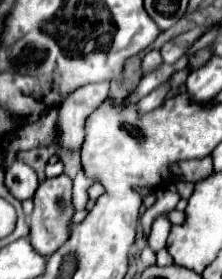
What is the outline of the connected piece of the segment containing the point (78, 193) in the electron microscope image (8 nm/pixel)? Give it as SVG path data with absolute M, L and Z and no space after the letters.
M80 168L80 172L74 178L74 206L78 210L84 210L86 208L86 204L88 204L88 188L92 184L98 184L98 180L86 176L86 172Z

